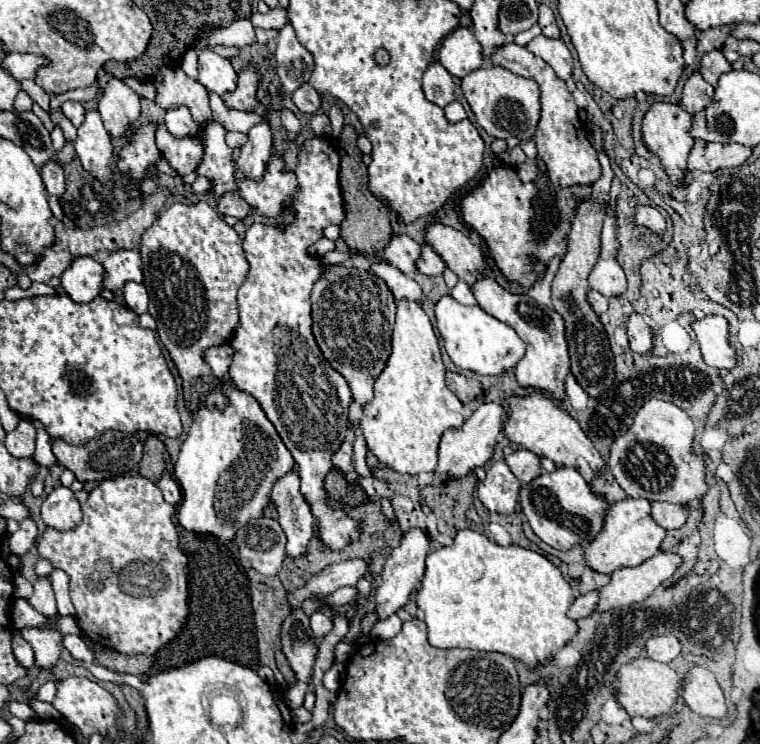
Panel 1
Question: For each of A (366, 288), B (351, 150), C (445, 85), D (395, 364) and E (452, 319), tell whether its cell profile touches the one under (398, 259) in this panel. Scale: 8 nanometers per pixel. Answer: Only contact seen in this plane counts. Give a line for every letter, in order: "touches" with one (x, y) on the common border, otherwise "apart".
A: apart
B: touches (385, 247)
C: apart
D: apart
E: apart

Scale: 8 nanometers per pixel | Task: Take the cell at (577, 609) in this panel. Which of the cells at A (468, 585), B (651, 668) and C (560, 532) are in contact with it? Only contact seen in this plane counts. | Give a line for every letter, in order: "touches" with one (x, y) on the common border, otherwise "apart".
A: touches (569, 609)
B: apart
C: apart

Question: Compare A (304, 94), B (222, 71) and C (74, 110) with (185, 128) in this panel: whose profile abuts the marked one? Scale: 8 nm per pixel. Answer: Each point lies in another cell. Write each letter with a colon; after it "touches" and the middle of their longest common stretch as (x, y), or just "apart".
A: apart
B: apart
C: apart

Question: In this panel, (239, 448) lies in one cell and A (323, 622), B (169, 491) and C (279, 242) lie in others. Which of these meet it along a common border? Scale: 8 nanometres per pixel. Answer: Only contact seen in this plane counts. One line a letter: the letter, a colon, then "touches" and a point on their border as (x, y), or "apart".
A: apart
B: touches (178, 485)
C: touches (267, 418)

